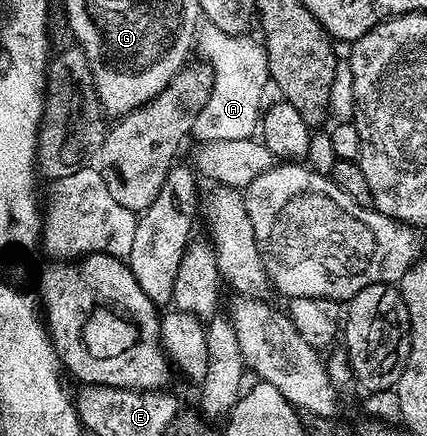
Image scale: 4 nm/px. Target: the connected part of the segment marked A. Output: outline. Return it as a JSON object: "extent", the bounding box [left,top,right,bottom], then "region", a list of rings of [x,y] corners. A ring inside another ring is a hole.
{"extent":[191,26,269,141],"region":[[[214,26],[204,27],[198,33],[197,48],[203,51],[202,59],[211,65],[213,86],[209,102],[205,102],[191,127],[191,136],[196,141],[249,140],[256,135],[261,124],[259,103],[263,100],[263,87],[269,84],[269,73],[264,45],[249,37]]]}

